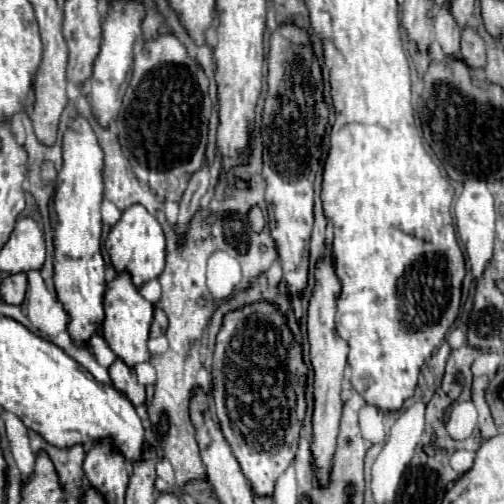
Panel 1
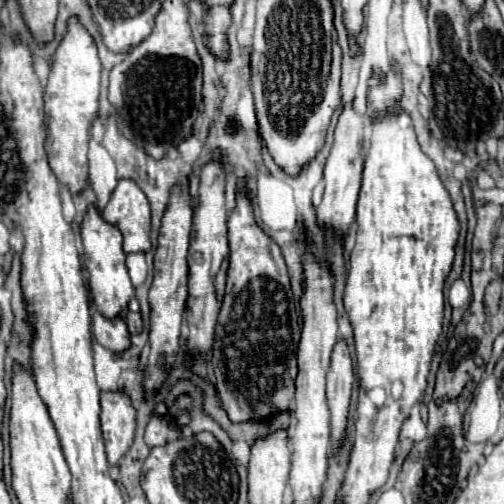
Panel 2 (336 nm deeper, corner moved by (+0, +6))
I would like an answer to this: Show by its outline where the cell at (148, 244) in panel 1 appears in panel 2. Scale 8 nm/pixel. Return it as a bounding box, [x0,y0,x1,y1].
[103,180,151,254]

